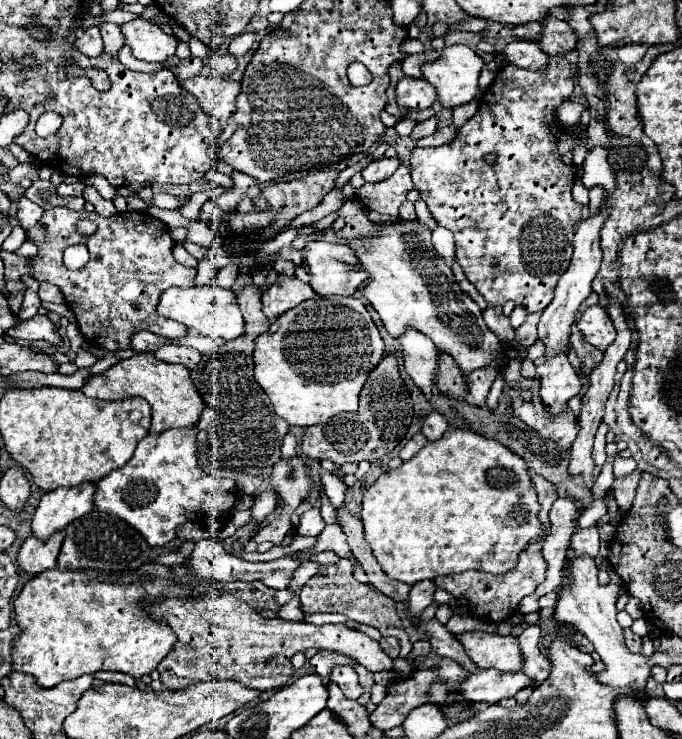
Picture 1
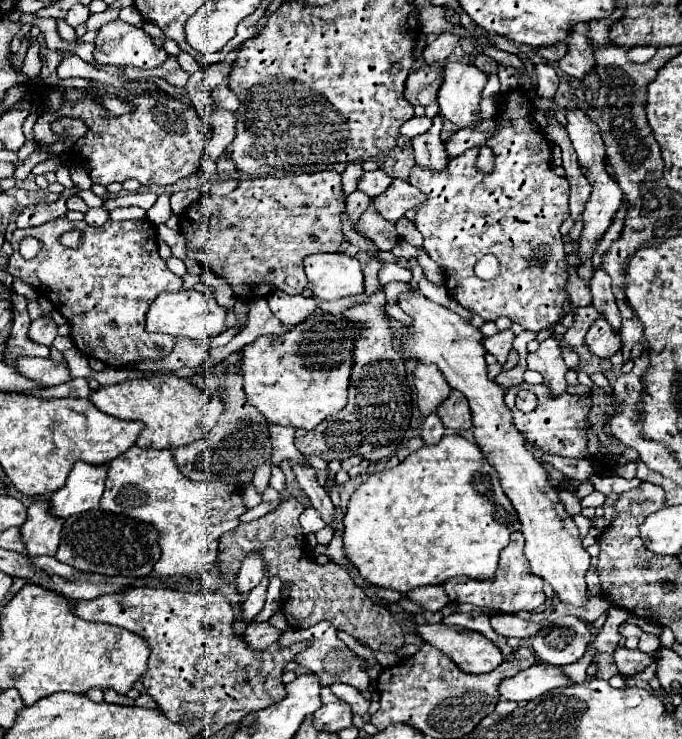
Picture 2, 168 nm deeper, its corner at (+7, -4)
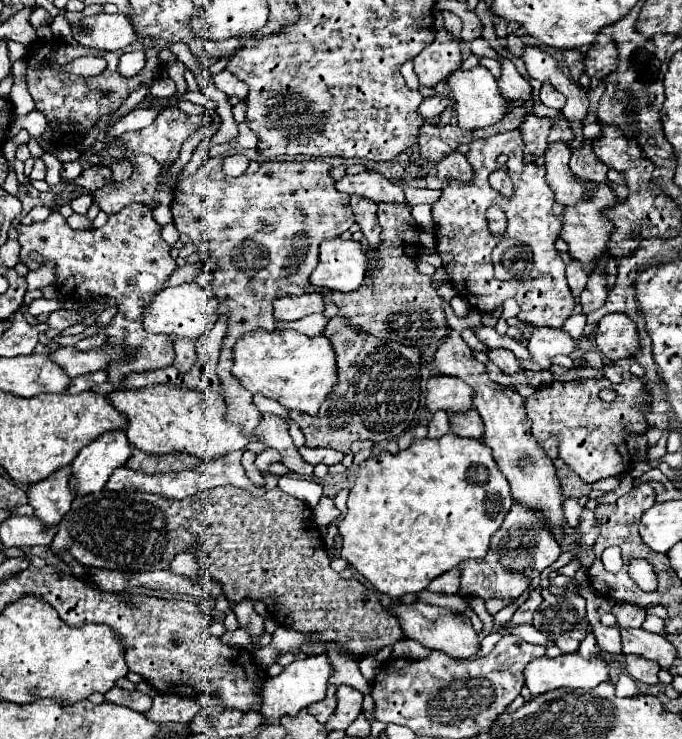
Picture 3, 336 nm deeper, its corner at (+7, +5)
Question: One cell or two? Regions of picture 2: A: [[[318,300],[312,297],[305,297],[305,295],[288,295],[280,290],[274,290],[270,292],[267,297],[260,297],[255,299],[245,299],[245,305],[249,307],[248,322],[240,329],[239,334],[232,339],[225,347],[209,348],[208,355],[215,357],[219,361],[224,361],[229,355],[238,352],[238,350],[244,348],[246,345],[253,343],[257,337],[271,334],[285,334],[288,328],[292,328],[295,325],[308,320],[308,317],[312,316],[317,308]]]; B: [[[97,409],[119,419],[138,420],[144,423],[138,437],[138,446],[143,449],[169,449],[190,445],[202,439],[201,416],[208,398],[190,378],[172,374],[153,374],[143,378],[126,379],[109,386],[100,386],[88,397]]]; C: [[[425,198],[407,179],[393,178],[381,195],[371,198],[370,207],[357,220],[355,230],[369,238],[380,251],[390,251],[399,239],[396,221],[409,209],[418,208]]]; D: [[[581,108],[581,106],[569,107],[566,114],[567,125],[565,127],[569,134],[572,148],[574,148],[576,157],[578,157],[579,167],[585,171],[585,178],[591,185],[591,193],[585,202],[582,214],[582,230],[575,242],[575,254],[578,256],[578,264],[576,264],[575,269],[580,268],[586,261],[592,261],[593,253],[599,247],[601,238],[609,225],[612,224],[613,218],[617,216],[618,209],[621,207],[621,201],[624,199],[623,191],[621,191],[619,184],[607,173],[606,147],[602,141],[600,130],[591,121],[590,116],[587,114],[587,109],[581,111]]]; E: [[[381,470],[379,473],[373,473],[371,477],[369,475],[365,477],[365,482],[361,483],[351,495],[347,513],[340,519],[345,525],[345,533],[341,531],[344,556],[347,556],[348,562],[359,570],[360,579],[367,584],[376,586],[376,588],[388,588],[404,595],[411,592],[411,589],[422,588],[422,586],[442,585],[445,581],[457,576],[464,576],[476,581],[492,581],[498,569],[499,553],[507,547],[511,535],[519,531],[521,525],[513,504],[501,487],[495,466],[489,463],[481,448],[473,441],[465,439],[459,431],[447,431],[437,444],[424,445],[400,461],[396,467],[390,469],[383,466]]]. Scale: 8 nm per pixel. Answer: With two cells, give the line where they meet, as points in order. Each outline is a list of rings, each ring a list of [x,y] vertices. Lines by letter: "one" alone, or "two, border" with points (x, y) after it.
A: two, border (267, 297), (266, 301), (270, 311), (287, 328)
B: one
C: two, border (370, 206), (372, 205), (388, 220), (395, 222)
D: one
E: one

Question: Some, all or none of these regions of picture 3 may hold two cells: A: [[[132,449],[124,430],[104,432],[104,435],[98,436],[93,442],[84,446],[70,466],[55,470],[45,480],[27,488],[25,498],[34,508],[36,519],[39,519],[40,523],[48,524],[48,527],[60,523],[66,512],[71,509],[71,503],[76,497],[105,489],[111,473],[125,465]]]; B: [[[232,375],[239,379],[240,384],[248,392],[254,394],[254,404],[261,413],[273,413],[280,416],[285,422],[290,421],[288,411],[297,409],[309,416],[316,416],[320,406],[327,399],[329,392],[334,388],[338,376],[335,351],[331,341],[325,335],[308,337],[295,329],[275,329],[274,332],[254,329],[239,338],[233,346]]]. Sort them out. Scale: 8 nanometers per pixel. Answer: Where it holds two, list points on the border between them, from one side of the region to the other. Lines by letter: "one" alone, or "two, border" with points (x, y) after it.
A: two, border (70, 465), (69, 487), (76, 496)
B: two, border (254, 395), (258, 393), (270, 397), (287, 411)

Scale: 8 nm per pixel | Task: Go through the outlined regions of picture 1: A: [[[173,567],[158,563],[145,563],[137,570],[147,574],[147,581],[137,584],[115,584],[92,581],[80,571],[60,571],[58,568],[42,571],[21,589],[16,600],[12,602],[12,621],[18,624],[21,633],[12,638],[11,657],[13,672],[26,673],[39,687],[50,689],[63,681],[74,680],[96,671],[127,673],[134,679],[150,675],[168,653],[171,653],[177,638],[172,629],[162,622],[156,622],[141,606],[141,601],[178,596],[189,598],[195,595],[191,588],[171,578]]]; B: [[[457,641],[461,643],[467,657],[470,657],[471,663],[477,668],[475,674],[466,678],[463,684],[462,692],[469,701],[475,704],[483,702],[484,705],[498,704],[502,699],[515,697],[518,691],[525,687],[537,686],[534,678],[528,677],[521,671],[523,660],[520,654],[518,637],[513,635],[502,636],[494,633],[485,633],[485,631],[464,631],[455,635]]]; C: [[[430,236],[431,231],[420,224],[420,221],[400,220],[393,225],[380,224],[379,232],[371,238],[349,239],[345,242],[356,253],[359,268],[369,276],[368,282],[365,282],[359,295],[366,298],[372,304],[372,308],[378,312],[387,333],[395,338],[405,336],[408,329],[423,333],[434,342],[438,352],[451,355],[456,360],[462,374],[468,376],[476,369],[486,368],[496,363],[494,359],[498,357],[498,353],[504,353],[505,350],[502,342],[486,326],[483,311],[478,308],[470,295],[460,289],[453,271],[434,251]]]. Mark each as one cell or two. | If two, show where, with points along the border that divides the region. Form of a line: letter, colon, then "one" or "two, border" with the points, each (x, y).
A: one
B: two, border (477, 670), (491, 667), (505, 671), (520, 670)
C: one

